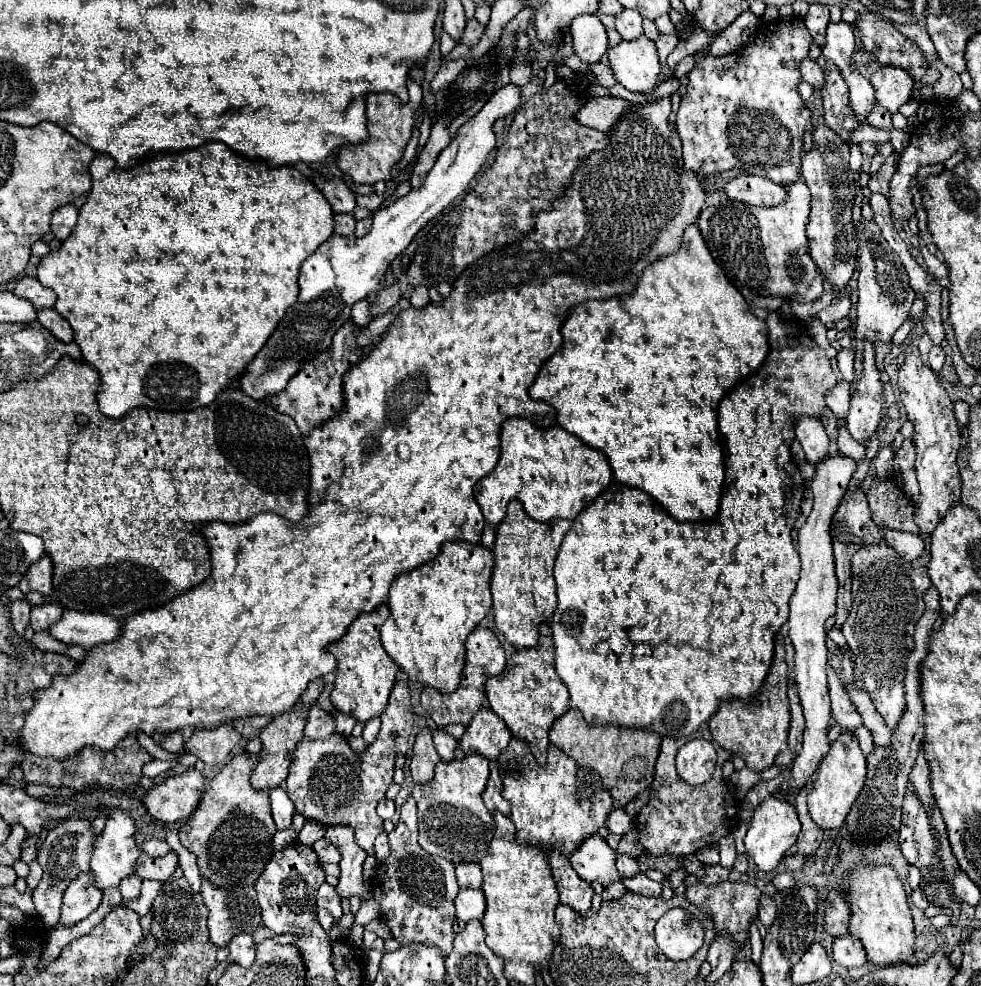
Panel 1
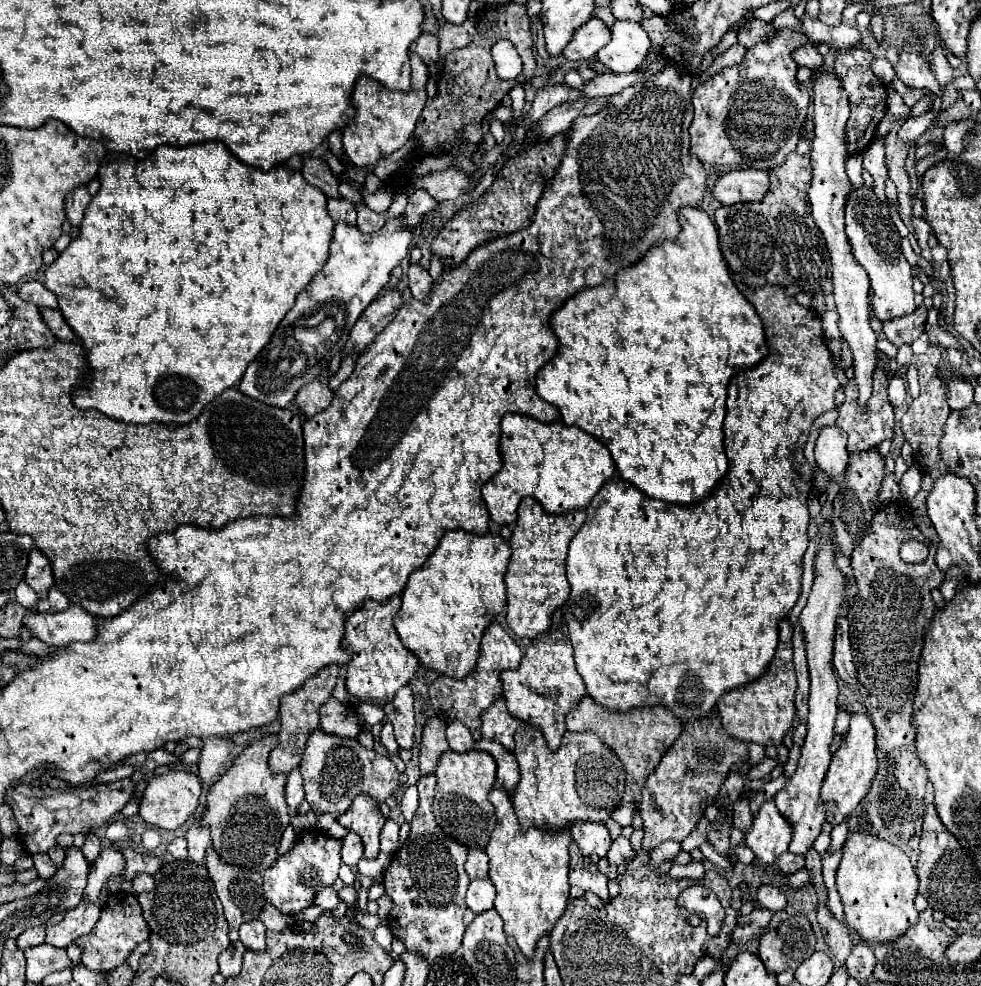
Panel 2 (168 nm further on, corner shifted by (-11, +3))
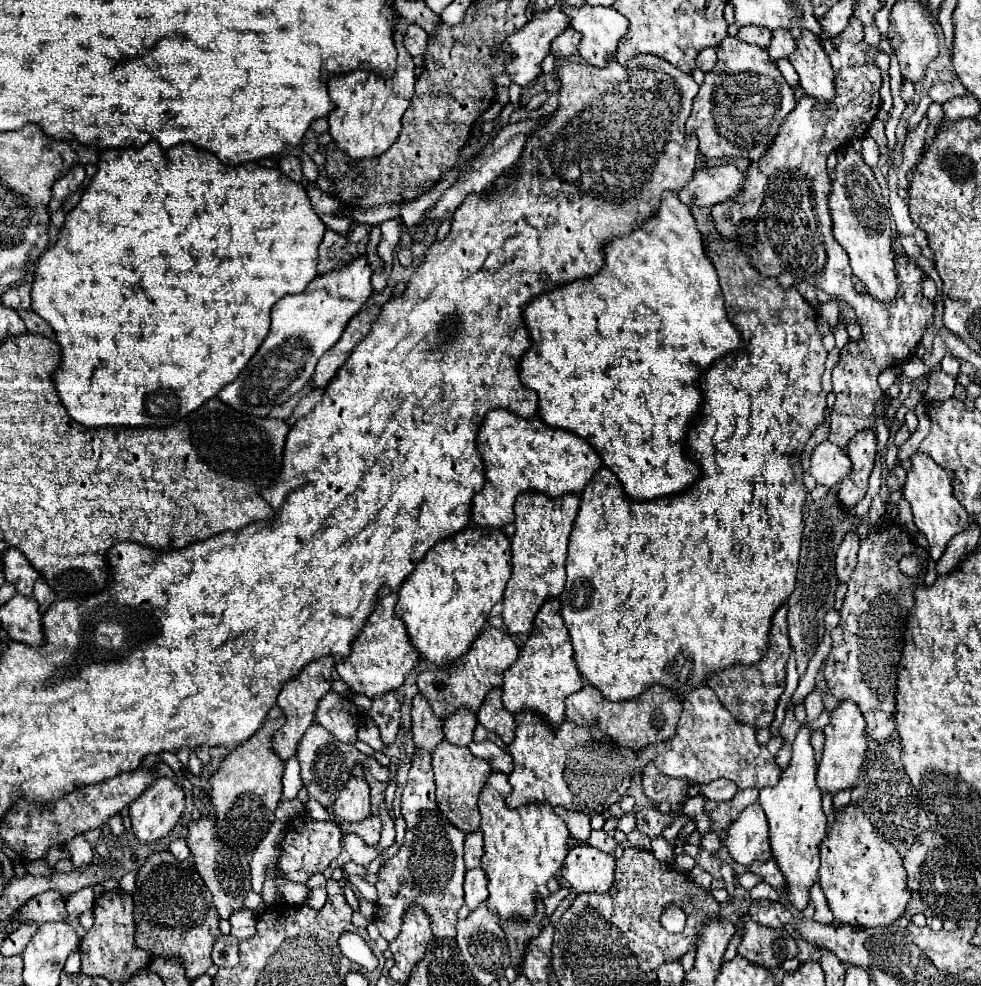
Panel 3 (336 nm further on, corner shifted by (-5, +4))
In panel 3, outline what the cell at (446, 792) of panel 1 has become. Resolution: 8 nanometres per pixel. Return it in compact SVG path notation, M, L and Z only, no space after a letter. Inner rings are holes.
M440 742L432 752L432 768L436 774L436 804L438 810L450 820L452 826L470 834L480 830L480 810L478 810L478 794L482 792L492 768L486 760L476 758L468 748L452 746L450 742Z

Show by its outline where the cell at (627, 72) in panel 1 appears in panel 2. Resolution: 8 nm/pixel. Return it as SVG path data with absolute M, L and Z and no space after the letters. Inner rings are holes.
M614 21L610 29L610 43L596 53L598 61L610 71L610 73L632 73L638 69L648 49L652 47L646 31L636 21Z

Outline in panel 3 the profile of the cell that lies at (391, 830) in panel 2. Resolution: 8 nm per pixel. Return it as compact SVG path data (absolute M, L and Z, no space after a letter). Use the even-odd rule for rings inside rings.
M372 816L368 822L362 824L350 824L350 832L358 834L368 846L376 846L382 836L382 822L378 816Z

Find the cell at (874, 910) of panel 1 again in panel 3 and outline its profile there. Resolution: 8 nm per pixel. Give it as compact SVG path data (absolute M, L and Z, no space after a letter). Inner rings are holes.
M852 802L842 812L836 812L836 822L830 834L822 840L818 878L834 918L840 924L850 924L856 928L876 928L876 926L892 924L904 914L906 904L912 896L908 890L908 876L902 866L902 856L890 842L886 842L878 834L878 830L870 824L868 816L858 806L852 806Z

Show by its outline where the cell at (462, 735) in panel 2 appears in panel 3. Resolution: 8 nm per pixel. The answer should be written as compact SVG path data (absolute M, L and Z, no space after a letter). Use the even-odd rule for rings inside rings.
M460 710L454 716L444 720L446 740L454 746L468 746L472 742L472 734L476 728L476 714L470 710Z

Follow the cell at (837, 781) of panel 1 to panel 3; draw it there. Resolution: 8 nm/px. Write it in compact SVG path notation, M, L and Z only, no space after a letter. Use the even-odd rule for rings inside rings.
M840 702L834 712L830 724L824 728L826 744L822 752L822 760L818 766L818 788L822 794L838 794L840 790L854 790L858 786L858 774L862 768L862 762L866 758L866 722L860 712L860 708L854 702Z

